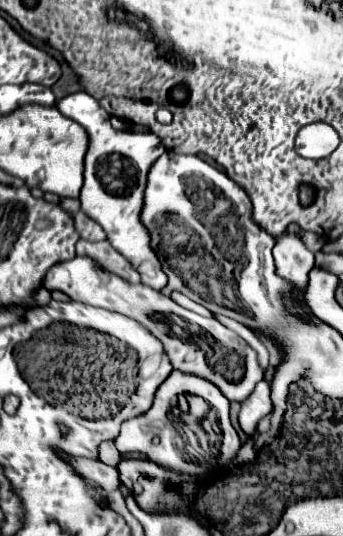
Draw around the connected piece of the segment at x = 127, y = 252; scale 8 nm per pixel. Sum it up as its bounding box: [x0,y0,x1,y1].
[57,91,167,289]

